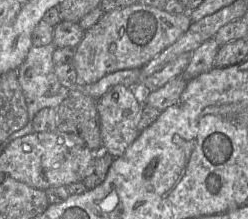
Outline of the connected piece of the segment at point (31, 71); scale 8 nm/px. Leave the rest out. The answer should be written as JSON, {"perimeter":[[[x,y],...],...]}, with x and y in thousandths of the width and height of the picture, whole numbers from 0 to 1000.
{"perimeter":[[[210,196],[185,210],[129,205],[97,283],[69,311],[73,374],[121,548],[173,493],[226,498],[278,429],[282,402],[246,397],[226,434],[194,438],[190,342],[218,329],[218,224]]]}

